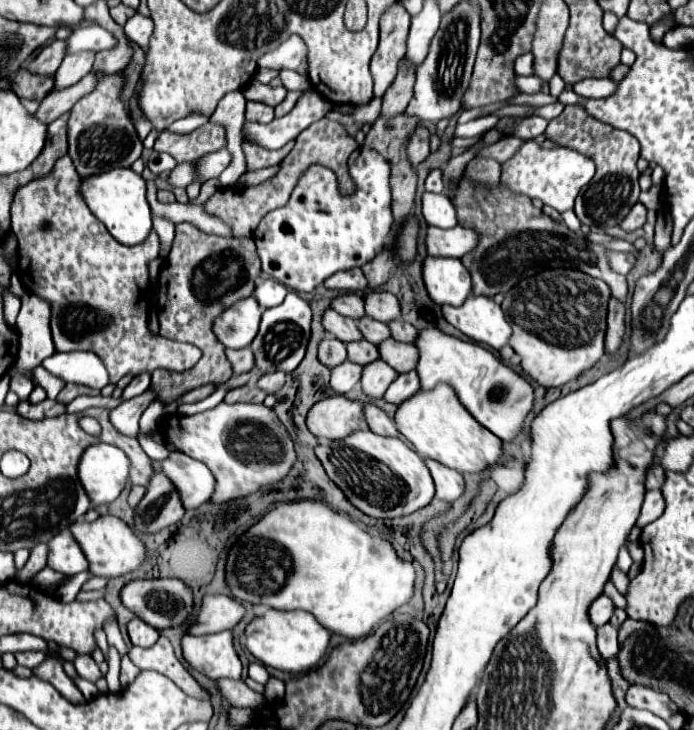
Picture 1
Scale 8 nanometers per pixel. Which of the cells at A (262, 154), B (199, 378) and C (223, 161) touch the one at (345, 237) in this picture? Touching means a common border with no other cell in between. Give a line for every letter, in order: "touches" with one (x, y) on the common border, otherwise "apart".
A: apart
B: touches (257, 255)
C: apart

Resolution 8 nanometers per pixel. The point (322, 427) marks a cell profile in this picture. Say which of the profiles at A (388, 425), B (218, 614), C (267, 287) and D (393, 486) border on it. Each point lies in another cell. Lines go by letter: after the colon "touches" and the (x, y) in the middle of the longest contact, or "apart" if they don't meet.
A: touches (363, 416)
B: apart
C: apart
D: touches (353, 432)

